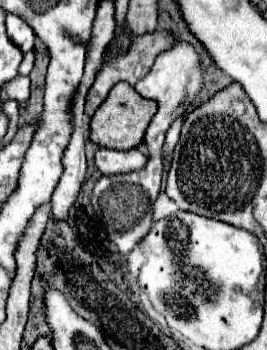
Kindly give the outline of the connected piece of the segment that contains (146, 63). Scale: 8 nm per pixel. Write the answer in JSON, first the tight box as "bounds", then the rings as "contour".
{"bounds":[86,31,174,117],"contour":[[[152,31],[152,33],[148,33],[148,35],[134,37],[134,39],[132,39],[132,45],[130,45],[130,49],[128,49],[126,55],[122,55],[122,57],[110,61],[110,63],[106,63],[106,65],[98,71],[96,81],[94,81],[94,85],[90,87],[90,91],[88,91],[86,115],[88,115],[88,117],[94,115],[94,111],[102,105],[102,101],[108,97],[110,89],[112,89],[118,81],[128,81],[128,83],[136,85],[136,83],[146,75],[146,71],[150,71],[154,59],[156,59],[162,51],[166,51],[172,43],[174,43],[174,37],[172,37],[172,33],[168,33],[168,31]]]}

